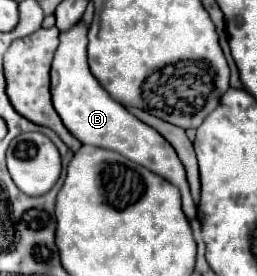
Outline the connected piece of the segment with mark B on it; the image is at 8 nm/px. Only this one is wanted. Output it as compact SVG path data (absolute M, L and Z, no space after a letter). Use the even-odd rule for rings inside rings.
M77 21L67 33L59 35L59 47L55 51L55 59L51 65L51 95L53 105L63 119L65 127L87 145L103 147L125 155L127 159L151 169L155 175L161 175L181 191L183 213L189 221L197 219L197 209L193 197L189 193L189 183L185 177L185 167L177 157L173 145L153 127L139 121L133 113L129 113L121 103L117 103L89 71L87 65L87 27L83 21Z

